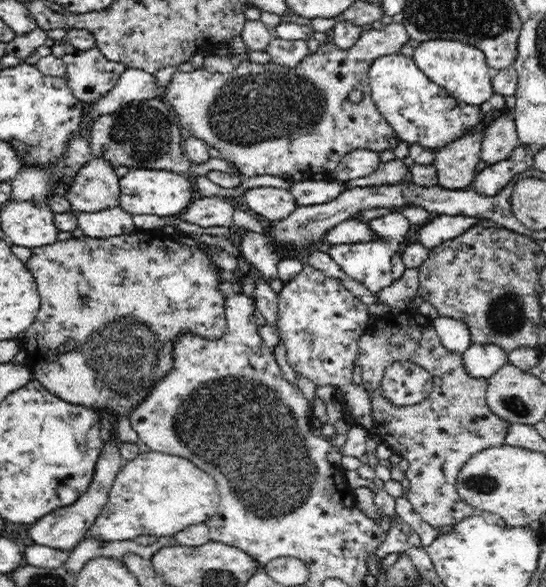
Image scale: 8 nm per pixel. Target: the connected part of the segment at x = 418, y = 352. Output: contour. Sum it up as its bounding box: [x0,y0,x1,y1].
[358,312,511,528]

